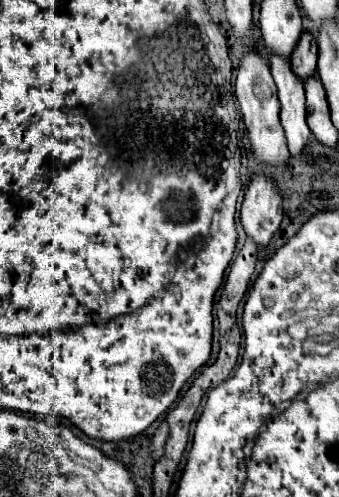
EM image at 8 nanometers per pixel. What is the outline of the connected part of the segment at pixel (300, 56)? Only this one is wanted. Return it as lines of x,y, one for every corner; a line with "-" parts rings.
302,32
296,52
292,52
292,70
304,80
316,72
318,44
310,32

